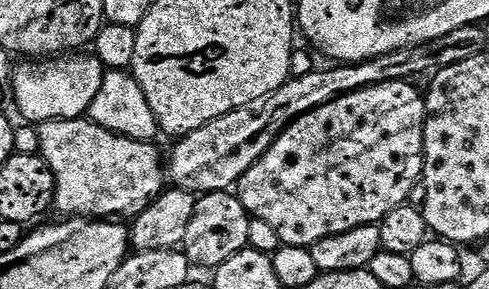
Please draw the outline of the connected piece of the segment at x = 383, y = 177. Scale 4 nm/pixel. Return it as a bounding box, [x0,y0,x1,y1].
[237,81,427,249]

